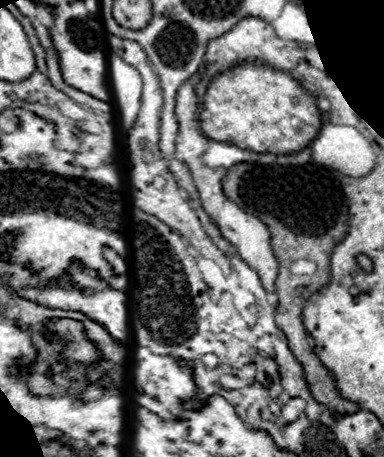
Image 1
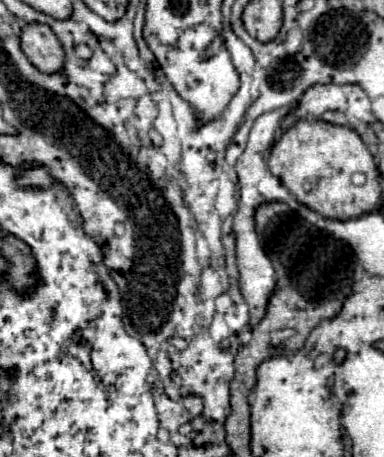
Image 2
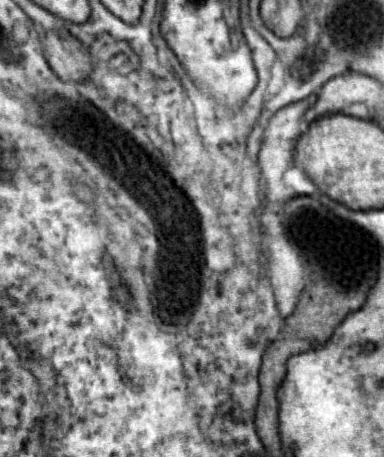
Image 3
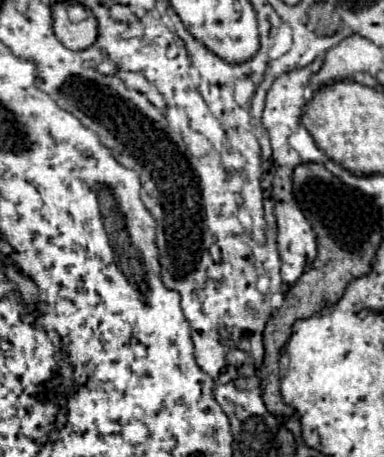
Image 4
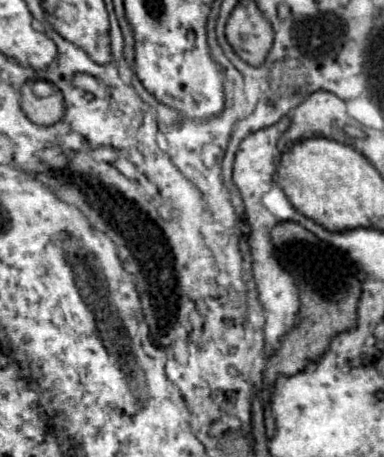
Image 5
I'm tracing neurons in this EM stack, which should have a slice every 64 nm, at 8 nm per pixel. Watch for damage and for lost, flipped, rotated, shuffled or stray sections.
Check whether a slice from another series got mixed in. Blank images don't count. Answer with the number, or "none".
none

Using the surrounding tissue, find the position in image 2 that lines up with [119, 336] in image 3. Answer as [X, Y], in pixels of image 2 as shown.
[92, 336]

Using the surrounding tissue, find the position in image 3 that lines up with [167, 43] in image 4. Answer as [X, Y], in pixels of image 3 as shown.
[163, 77]

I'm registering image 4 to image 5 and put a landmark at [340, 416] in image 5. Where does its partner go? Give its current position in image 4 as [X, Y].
[354, 361]

